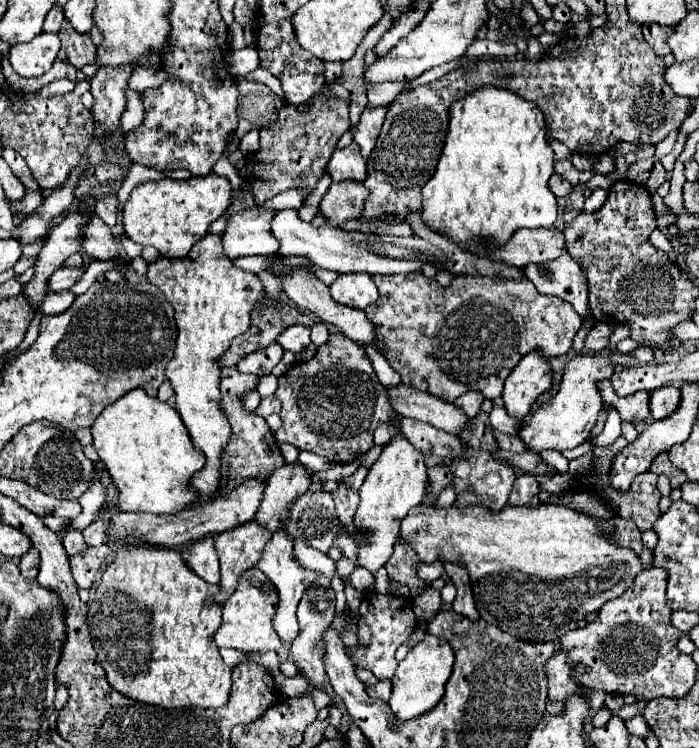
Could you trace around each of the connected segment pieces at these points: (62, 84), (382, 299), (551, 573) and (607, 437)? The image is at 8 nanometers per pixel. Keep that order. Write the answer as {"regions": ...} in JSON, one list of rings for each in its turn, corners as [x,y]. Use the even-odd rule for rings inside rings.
{"regions":[[[[59,80],[59,82],[53,82],[45,88],[41,88],[43,96],[55,96],[55,94],[65,94],[65,92],[73,92],[77,86],[75,80]]],[[[409,272],[409,274],[391,274],[391,276],[373,276],[377,288],[379,288],[379,298],[373,306],[365,308],[367,318],[377,326],[377,340],[379,346],[383,348],[383,354],[387,358],[387,362],[393,366],[393,370],[401,376],[401,382],[407,386],[413,386],[417,390],[429,392],[433,396],[439,396],[445,402],[453,402],[455,398],[459,398],[463,392],[467,390],[479,390],[485,398],[493,400],[497,396],[501,396],[503,392],[503,382],[505,378],[511,374],[511,370],[515,368],[515,364],[529,352],[541,352],[543,358],[557,358],[557,356],[565,356],[571,350],[571,342],[573,336],[577,334],[577,330],[583,324],[583,318],[573,310],[571,304],[567,304],[561,298],[553,298],[553,296],[545,296],[539,294],[537,288],[533,286],[533,282],[523,276],[521,280],[509,280],[509,278],[501,278],[501,276],[455,276],[449,288],[441,288],[437,284],[435,278],[425,278],[423,272]]],[[[539,504],[537,508],[505,506],[497,514],[481,506],[449,506],[443,510],[437,506],[415,506],[401,520],[401,540],[415,548],[421,562],[463,562],[471,576],[473,596],[481,618],[529,642],[551,642],[565,634],[565,630],[575,630],[577,622],[583,620],[585,614],[597,612],[605,602],[619,598],[627,586],[635,582],[635,576],[643,572],[639,556],[609,542],[611,534],[613,528],[607,520],[595,520],[571,508],[551,504]],[[527,576],[535,576],[539,582],[525,582]]],[[[611,408],[605,428],[599,436],[595,436],[595,440],[591,440],[591,446],[601,446],[601,444],[611,444],[621,436],[621,416],[615,408]]]]}

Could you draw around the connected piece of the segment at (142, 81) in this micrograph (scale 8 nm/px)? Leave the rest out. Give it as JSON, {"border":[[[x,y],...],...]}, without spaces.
{"border":[[[137,66],[131,74],[131,80],[129,80],[129,88],[137,90],[137,92],[143,92],[147,88],[155,88],[155,86],[161,86],[161,82],[165,82],[165,70],[163,68],[143,68],[143,66]]]}

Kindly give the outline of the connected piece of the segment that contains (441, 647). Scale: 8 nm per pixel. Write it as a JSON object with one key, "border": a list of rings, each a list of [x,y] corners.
{"border":[[[427,634],[417,646],[413,646],[409,650],[409,654],[405,656],[405,660],[399,662],[399,668],[397,668],[395,676],[391,678],[393,694],[389,698],[389,706],[391,706],[393,714],[399,720],[409,720],[409,718],[417,718],[417,716],[429,712],[431,708],[435,708],[435,704],[445,694],[445,684],[451,676],[453,662],[455,662],[453,648],[441,636]]]}

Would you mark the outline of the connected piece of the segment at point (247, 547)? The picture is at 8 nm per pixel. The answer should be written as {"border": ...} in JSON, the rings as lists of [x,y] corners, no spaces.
{"border":[[[255,520],[215,536],[215,550],[221,564],[221,590],[219,594],[211,596],[207,604],[223,604],[235,592],[241,572],[257,566],[263,556],[263,548],[269,540],[271,532],[261,528]]]}

